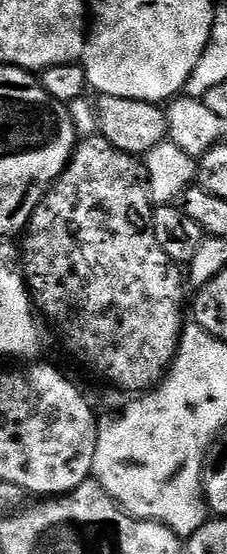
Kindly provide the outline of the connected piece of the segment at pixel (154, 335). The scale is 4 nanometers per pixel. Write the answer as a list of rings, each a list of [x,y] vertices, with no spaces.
[[[97,134],[79,139],[78,143],[74,145],[74,152],[70,155],[69,164],[63,168],[62,173],[58,175],[58,179],[46,189],[45,196],[43,196],[42,199],[38,201],[38,205],[34,207],[34,213],[30,216],[30,223],[27,224],[24,229],[24,237],[26,236],[26,241],[24,241],[23,244],[20,244],[22,275],[26,277],[26,289],[30,291],[30,299],[36,309],[37,315],[41,317],[43,321],[46,319],[47,322],[54,327],[54,332],[58,335],[58,340],[62,343],[63,350],[66,351],[76,363],[83,364],[92,375],[99,376],[104,383],[111,384],[114,388],[123,388],[126,392],[134,392],[130,394],[142,394],[161,384],[162,377],[170,371],[170,365],[173,364],[174,357],[178,355],[178,343],[182,337],[182,329],[184,327],[184,319],[182,320],[182,280],[184,284],[184,272],[179,265],[175,264],[172,258],[168,258],[168,254],[164,254],[164,250],[160,250],[160,242],[156,242],[156,234],[152,234],[152,222],[150,221],[152,192],[148,187],[147,180],[147,173],[144,171],[139,157],[124,154],[124,150],[116,150],[116,146],[112,146],[112,142],[108,142],[105,138]]]

